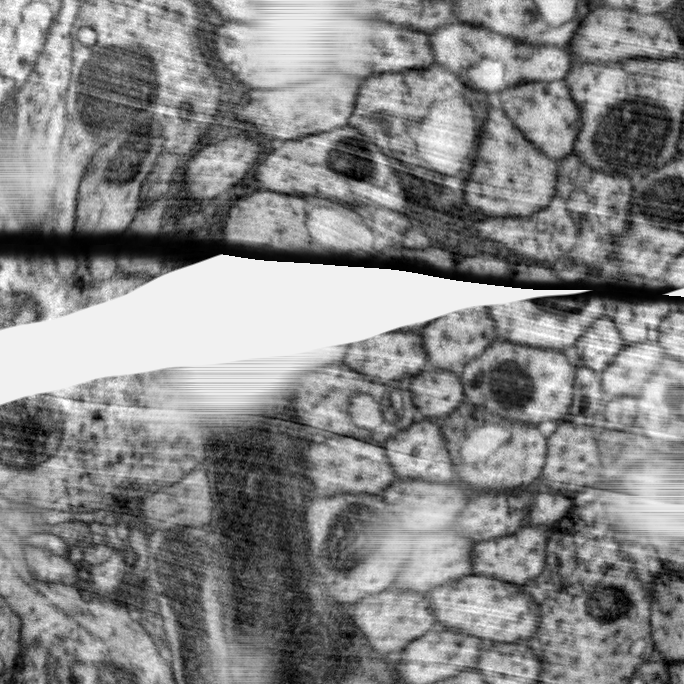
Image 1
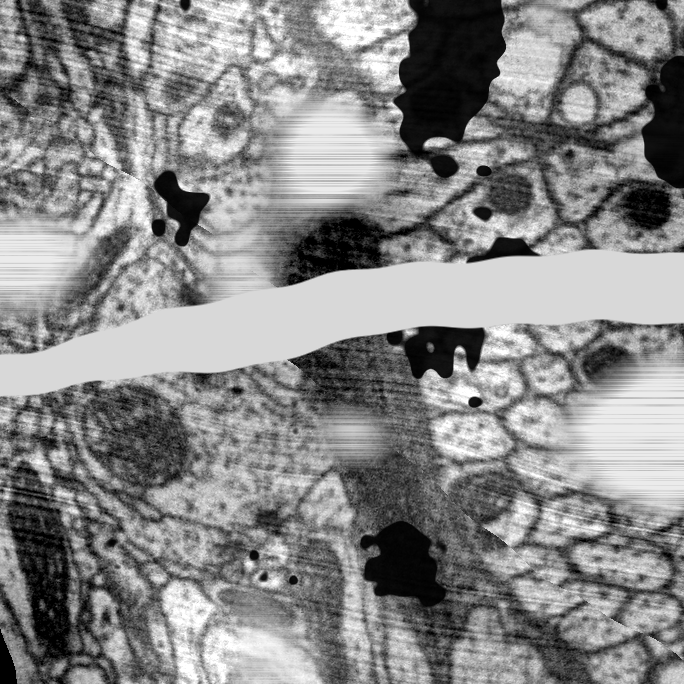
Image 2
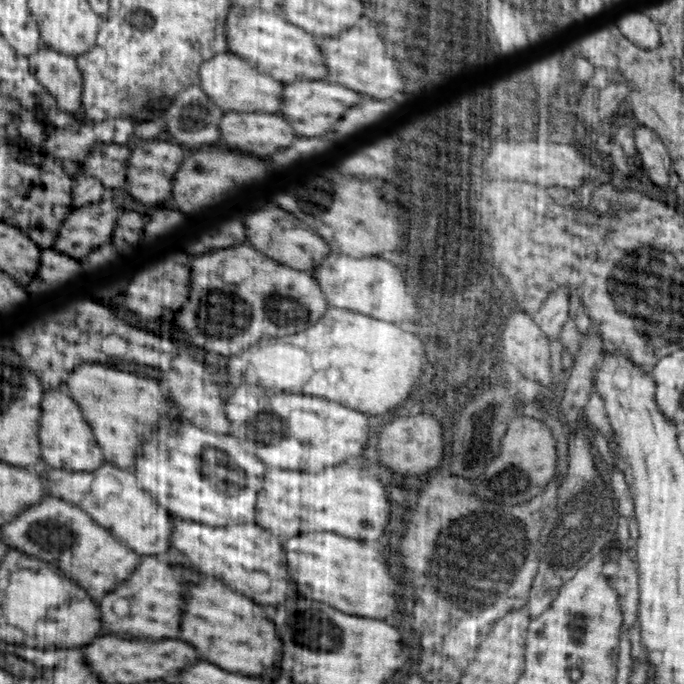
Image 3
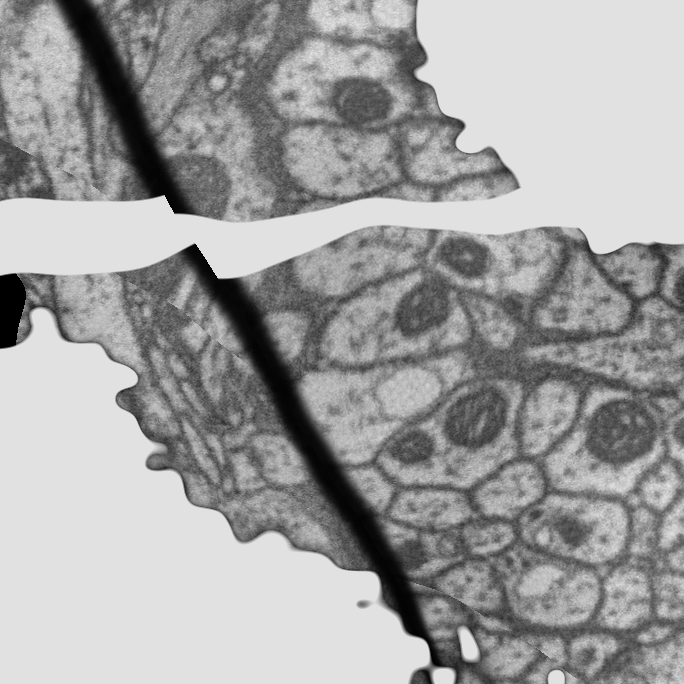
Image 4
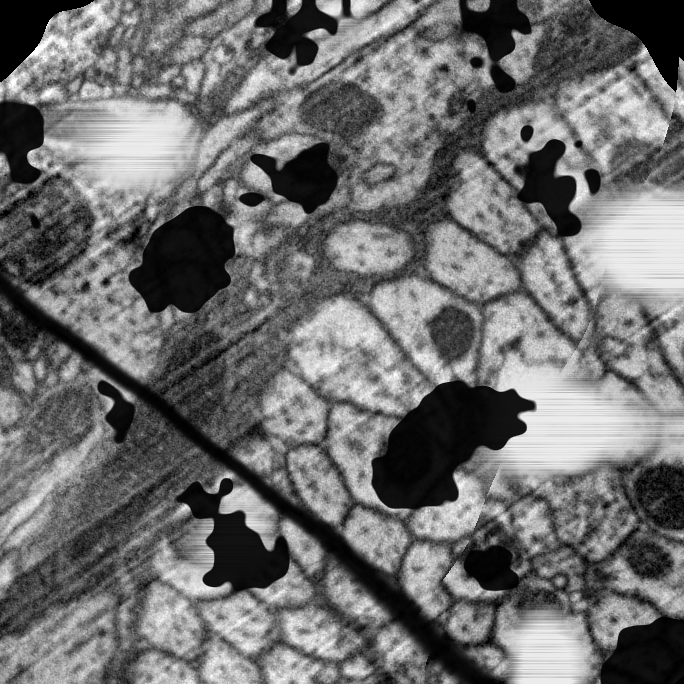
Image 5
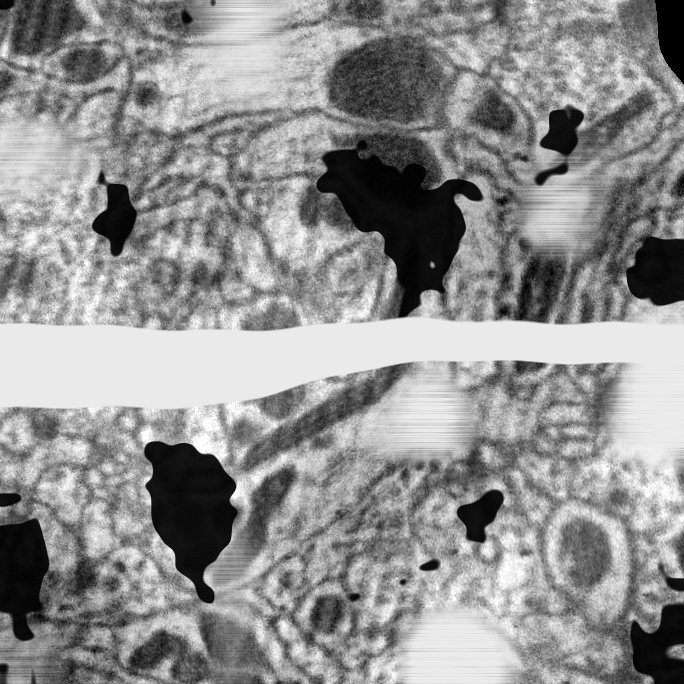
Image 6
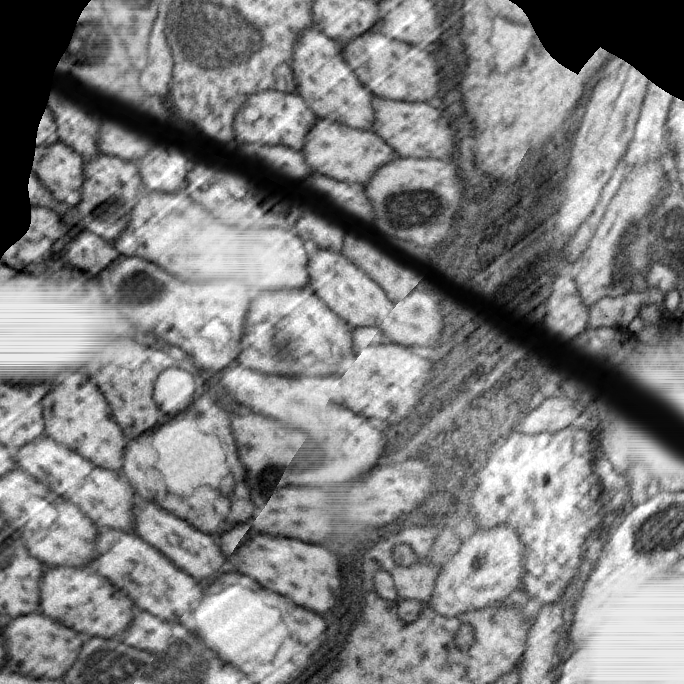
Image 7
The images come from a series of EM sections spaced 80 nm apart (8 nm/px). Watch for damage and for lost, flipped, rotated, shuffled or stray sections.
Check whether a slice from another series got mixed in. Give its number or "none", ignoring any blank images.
6

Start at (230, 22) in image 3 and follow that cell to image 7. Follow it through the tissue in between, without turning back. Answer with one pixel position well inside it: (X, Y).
(329, 85)

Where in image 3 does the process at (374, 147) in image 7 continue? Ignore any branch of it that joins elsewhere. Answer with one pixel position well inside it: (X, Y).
(313, 107)

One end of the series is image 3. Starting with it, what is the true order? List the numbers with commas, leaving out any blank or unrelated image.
3, 4, 1, 5, 2, 7

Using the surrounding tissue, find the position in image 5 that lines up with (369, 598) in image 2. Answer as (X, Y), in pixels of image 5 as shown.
(75, 476)

